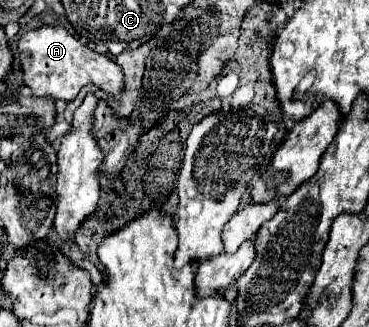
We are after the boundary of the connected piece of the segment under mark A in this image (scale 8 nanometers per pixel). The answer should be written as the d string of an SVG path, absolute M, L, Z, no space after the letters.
M41 26L23 32L17 44L17 52L23 70L23 82L31 88L35 96L51 96L53 100L69 102L75 100L85 84L95 84L113 96L119 96L123 88L121 68L107 54L99 54L81 44L63 26Z

